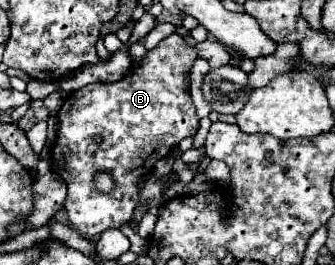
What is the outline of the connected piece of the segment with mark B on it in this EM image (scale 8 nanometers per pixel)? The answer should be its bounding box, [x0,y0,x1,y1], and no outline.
[51,33,199,237]

